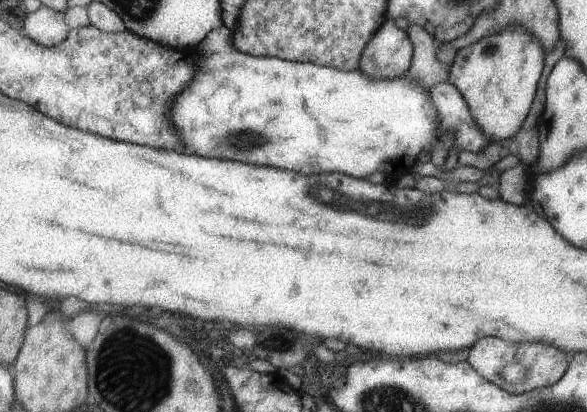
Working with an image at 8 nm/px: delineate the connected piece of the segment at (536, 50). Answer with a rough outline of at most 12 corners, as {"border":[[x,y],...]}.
{"border":[[523,26],[457,49],[447,82],[490,142],[519,130],[543,72]]}

